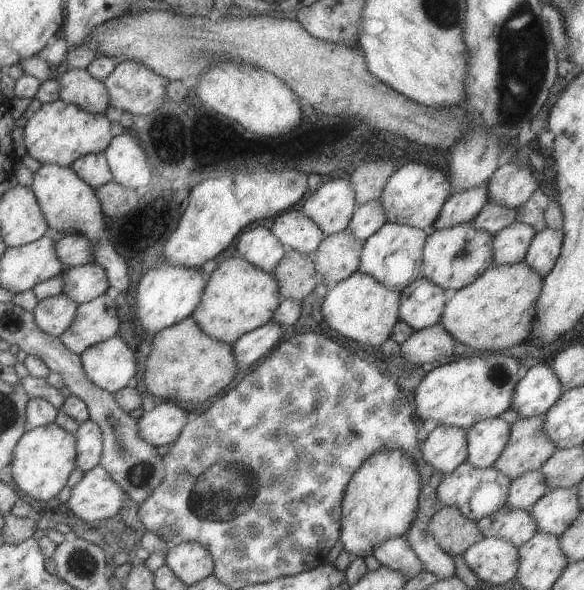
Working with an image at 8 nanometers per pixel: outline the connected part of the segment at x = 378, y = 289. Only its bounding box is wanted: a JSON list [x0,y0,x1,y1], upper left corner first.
[322,271,400,347]

